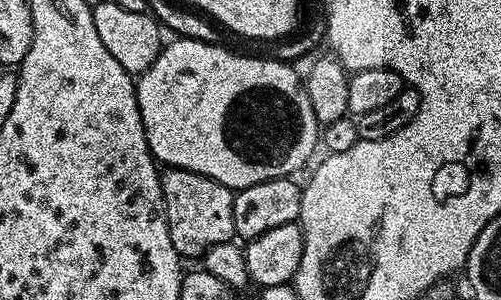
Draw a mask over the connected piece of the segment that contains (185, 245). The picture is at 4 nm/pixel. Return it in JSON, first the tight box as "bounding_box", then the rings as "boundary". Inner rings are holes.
{"bounding_box":[162,168,235,260],"boundary":[[[170,168],[162,174],[162,195],[168,220],[168,236],[172,236],[172,248],[176,248],[176,252],[183,259],[189,260],[194,257],[197,259],[205,254],[208,248],[221,242],[229,242],[235,237],[234,217],[232,216],[235,191],[230,190],[224,184],[208,176],[200,176],[196,172]]]}

